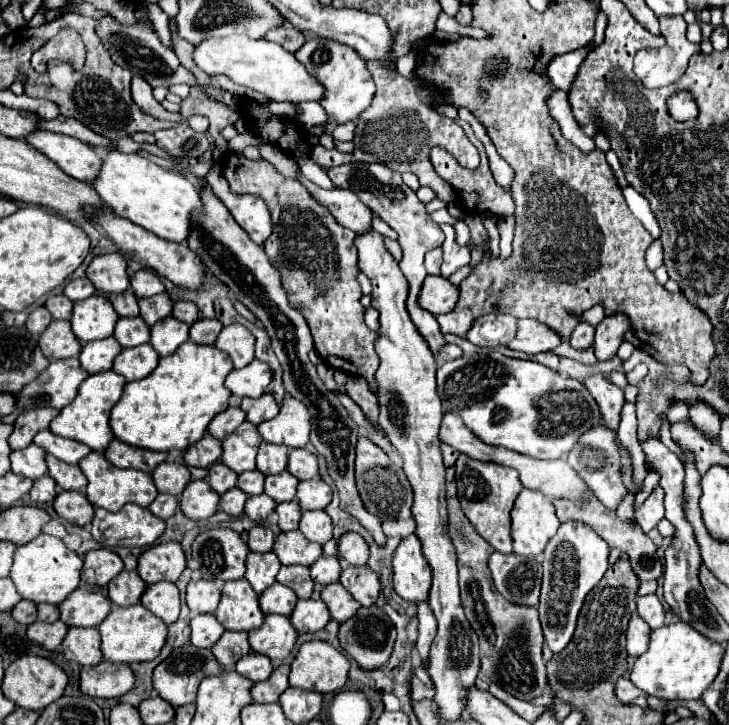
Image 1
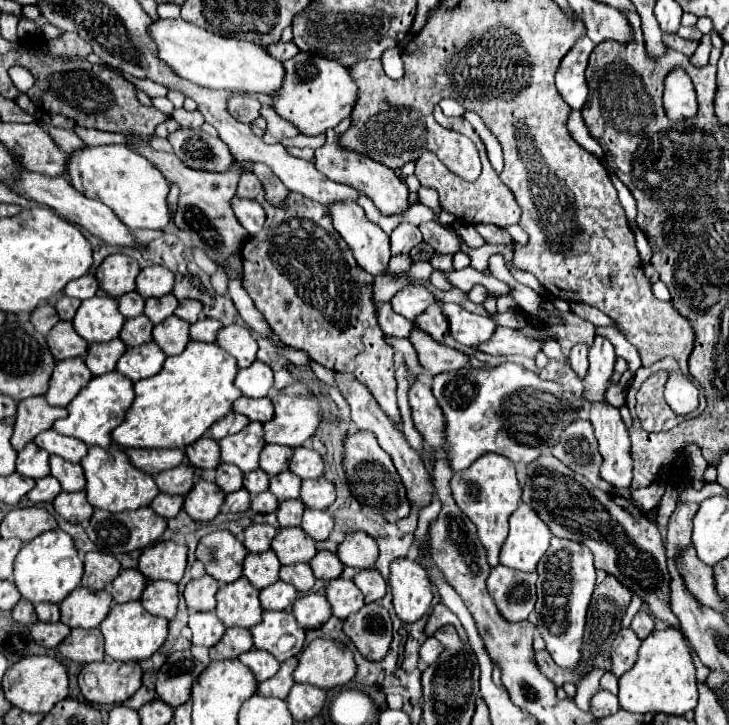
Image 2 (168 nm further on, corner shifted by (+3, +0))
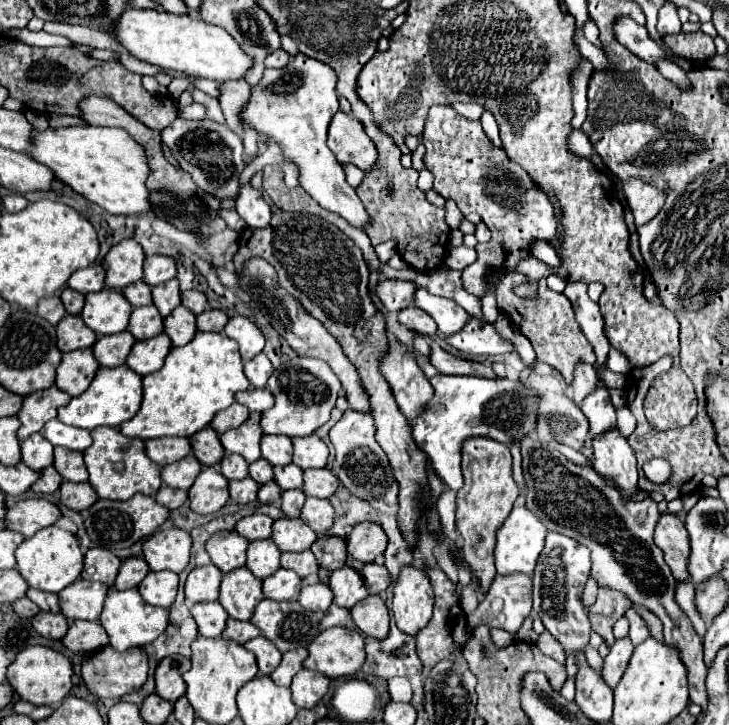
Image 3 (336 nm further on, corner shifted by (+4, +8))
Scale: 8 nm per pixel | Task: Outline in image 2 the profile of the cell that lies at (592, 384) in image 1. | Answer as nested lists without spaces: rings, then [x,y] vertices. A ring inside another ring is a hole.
[[[592,407],[590,421],[598,441],[600,455],[604,459],[600,475],[612,483],[616,489],[630,487],[632,483],[632,457],[630,457],[630,437],[628,429],[618,413],[618,409]]]

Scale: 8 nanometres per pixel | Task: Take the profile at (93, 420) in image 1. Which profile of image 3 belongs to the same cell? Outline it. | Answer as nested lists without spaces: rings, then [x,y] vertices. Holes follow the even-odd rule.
[[[125,365],[107,369],[107,367],[99,367],[95,379],[91,381],[89,389],[77,397],[73,397],[69,401],[69,405],[59,409],[59,421],[73,425],[73,427],[81,427],[81,429],[95,429],[95,427],[117,427],[123,421],[131,419],[141,405],[143,399],[143,389],[141,389],[141,375],[137,375],[135,371],[131,371]]]

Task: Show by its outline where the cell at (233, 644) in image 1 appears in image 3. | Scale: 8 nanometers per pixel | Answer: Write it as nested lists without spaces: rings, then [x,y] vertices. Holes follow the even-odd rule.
[[[227,619],[227,627],[223,631],[223,639],[229,639],[229,641],[235,641],[235,643],[247,643],[249,639],[257,637],[261,631],[251,623],[251,621],[235,621],[235,619]]]

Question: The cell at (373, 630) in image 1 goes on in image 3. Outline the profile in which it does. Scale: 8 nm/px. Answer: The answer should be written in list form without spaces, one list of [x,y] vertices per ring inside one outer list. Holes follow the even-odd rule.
[[[369,595],[351,609],[353,623],[373,639],[385,639],[389,631],[389,611],[379,595]]]

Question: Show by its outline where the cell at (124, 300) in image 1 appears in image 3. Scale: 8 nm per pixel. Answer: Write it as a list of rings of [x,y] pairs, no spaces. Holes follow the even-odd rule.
[[[135,281],[131,285],[127,285],[123,289],[125,299],[133,305],[133,307],[141,307],[141,305],[151,305],[151,287],[145,285],[143,281]]]

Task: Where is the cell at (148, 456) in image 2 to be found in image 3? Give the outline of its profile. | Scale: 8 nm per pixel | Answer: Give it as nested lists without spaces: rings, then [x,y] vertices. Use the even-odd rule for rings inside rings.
[[[183,437],[149,439],[149,441],[145,441],[145,447],[147,447],[147,455],[161,467],[187,457],[191,451],[189,439],[183,439]]]

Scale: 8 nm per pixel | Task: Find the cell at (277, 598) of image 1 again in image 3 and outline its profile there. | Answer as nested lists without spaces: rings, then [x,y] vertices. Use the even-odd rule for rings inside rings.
[[[279,569],[275,575],[263,579],[263,595],[273,601],[287,601],[297,597],[301,589],[301,577],[295,571]]]

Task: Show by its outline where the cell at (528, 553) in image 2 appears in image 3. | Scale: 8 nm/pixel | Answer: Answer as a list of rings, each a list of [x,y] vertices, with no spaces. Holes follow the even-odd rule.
[[[515,507],[497,531],[495,567],[497,573],[515,571],[531,575],[535,561],[543,549],[547,529],[527,507]]]

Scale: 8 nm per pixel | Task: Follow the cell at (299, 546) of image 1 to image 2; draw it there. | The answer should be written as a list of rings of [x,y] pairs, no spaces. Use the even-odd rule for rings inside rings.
[[[300,527],[280,529],[272,539],[272,549],[276,551],[282,565],[308,563],[316,555],[316,541]]]

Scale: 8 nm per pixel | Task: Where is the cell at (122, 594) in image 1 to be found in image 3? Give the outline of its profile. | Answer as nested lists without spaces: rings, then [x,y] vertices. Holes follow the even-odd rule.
[[[129,557],[121,563],[119,575],[115,579],[115,587],[117,589],[133,589],[145,579],[147,573],[149,573],[149,565],[143,557]]]

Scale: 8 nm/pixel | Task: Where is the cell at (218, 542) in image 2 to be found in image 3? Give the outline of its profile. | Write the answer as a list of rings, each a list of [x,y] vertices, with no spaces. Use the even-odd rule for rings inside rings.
[[[219,531],[211,535],[205,543],[205,549],[211,557],[211,563],[217,565],[223,573],[229,573],[245,565],[245,551],[249,541],[235,531]]]

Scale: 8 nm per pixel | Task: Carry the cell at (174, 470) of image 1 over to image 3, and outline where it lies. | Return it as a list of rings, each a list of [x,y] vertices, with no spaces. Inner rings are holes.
[[[187,455],[183,459],[179,459],[177,463],[169,463],[161,469],[161,479],[167,487],[173,489],[189,489],[195,481],[195,477],[199,475],[201,465],[193,455]]]

